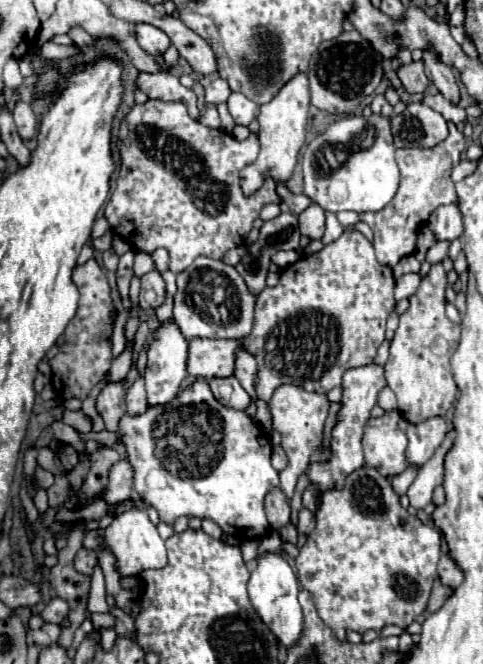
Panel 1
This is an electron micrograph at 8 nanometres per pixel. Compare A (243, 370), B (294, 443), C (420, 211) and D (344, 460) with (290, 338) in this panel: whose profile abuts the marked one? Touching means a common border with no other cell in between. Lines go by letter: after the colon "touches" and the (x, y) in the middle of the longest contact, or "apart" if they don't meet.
A: touches (257, 370)
B: touches (298, 387)
C: touches (376, 257)
D: touches (351, 369)

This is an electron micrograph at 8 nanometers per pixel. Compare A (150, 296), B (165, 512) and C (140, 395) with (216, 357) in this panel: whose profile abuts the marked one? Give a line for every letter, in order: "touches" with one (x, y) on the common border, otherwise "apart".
A: apart
B: touches (201, 378)
C: apart

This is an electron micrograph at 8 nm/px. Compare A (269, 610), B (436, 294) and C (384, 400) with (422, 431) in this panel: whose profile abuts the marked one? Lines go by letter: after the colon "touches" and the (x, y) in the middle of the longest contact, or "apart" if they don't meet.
A: apart
B: touches (427, 419)
C: apart

